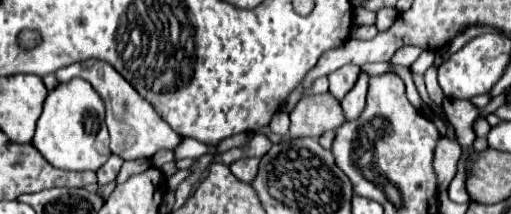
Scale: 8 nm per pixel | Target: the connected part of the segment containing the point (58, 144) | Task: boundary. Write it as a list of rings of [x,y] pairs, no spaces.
[[[72,79],[48,93],[32,139],[32,145],[36,145],[48,163],[68,171],[98,171],[112,155],[108,143],[110,135],[104,123],[104,101],[88,81]]]

